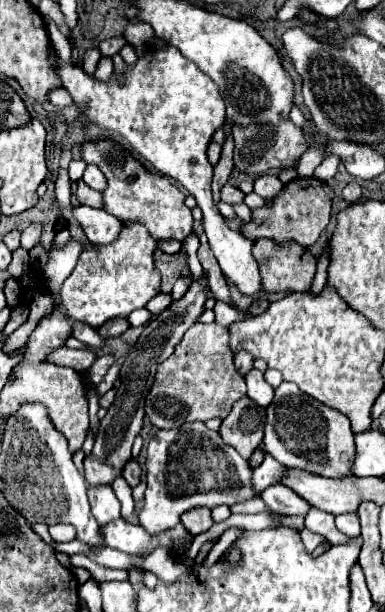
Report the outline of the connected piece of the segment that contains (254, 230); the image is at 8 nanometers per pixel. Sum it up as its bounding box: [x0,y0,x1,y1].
[242,179,332,247]

